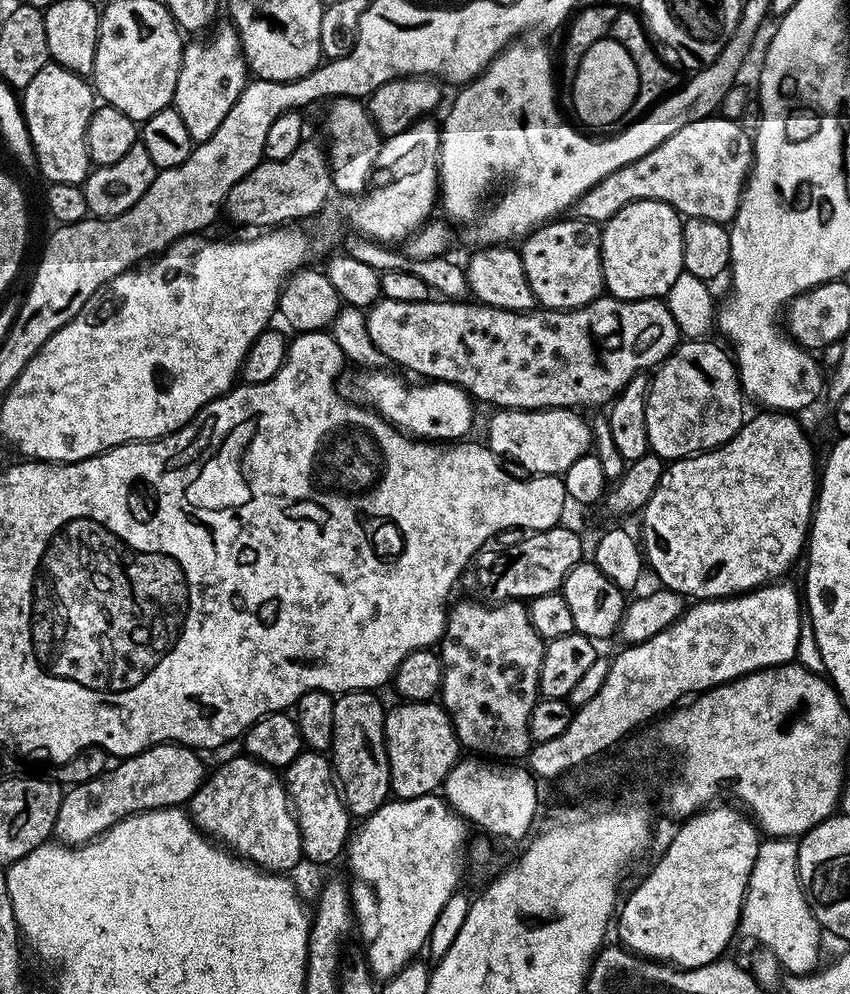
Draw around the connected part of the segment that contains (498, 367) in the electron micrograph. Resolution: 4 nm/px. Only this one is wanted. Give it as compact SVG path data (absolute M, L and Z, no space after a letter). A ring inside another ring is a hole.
M381 298L367 309L368 329L374 346L383 354L385 361L397 364L395 367L409 368L413 377L423 378L428 382L443 382L445 384L457 384L464 389L469 396L477 401L485 400L493 404L493 409L502 408L571 408L573 410L585 410L584 408L596 408L599 404L611 405L626 385L641 374L655 369L667 356L672 355L677 344L681 343L682 335L679 326L675 324L674 316L668 309L663 299L655 300L618 300L615 298L601 298L590 302L581 308L562 310L561 308L537 307L531 312L511 312L510 310L498 310L479 302L457 302L455 299L429 298L422 302L394 302L387 298Z

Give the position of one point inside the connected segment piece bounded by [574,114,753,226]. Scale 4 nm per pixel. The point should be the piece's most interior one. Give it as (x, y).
(700, 171)

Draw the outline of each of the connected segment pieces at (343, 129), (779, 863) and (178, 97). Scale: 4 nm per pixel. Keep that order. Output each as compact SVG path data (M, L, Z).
M337 96L327 105L327 108L328 113L324 116L324 130L328 134L326 151L328 154L328 165L332 167L332 187L337 193L345 192L345 197L359 197L369 187L370 181L368 179L371 178L372 171L377 171L382 143L381 134L376 129L376 123L370 118L363 99L351 96Z
M768 838L761 843L758 858L754 858L754 866L750 870L750 882L744 895L744 905L740 915L739 935L749 936L757 945L769 948L777 955L780 967L792 976L807 976L817 971L820 960L820 936L822 929L816 916L808 907L808 897L800 887L798 874L797 841L792 838Z
M228 22L217 23L211 29L209 40L201 44L189 43L180 59L180 73L176 83L174 107L182 114L182 122L186 122L186 130L190 130L193 142L202 142L222 126L222 118L230 114L234 102L244 92L250 79L248 61L240 45L240 36Z

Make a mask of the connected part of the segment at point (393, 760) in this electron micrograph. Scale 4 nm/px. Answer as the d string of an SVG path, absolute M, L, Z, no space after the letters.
M400 702L397 705L397 708L389 707L384 717L384 745L388 751L391 795L397 800L433 795L462 756L452 719L436 702Z

